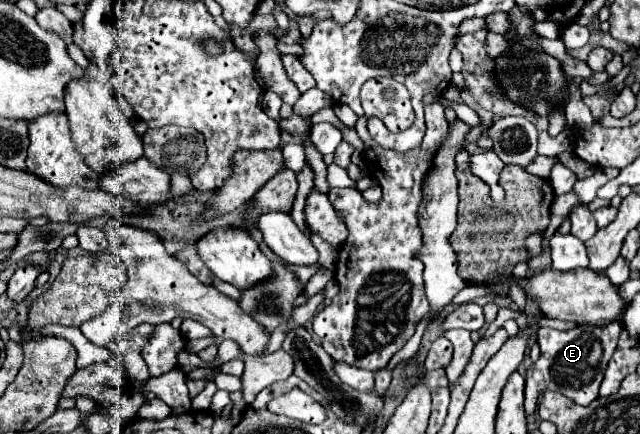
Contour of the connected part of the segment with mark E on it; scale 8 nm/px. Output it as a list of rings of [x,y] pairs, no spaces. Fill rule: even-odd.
[[[615,321],[607,327],[573,327],[569,331],[557,329],[539,329],[537,341],[541,347],[541,357],[535,365],[529,367],[529,375],[525,377],[525,413],[535,411],[535,403],[539,393],[545,389],[555,389],[567,397],[571,397],[579,405],[589,405],[599,395],[599,385],[603,381],[607,363],[617,347],[619,333],[623,331],[623,323]]]

